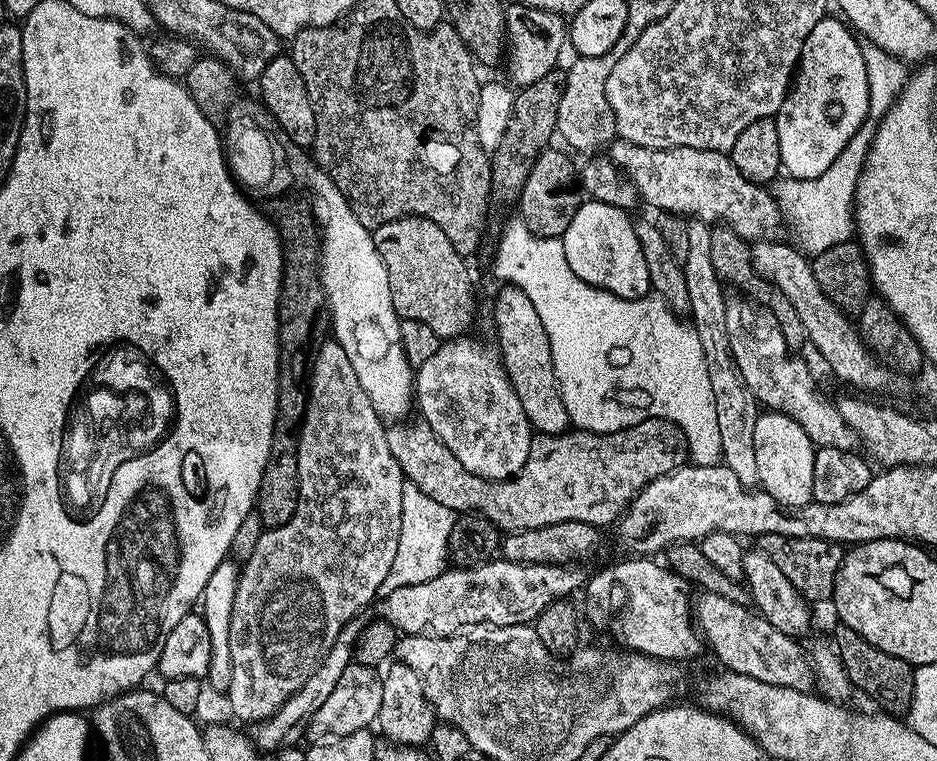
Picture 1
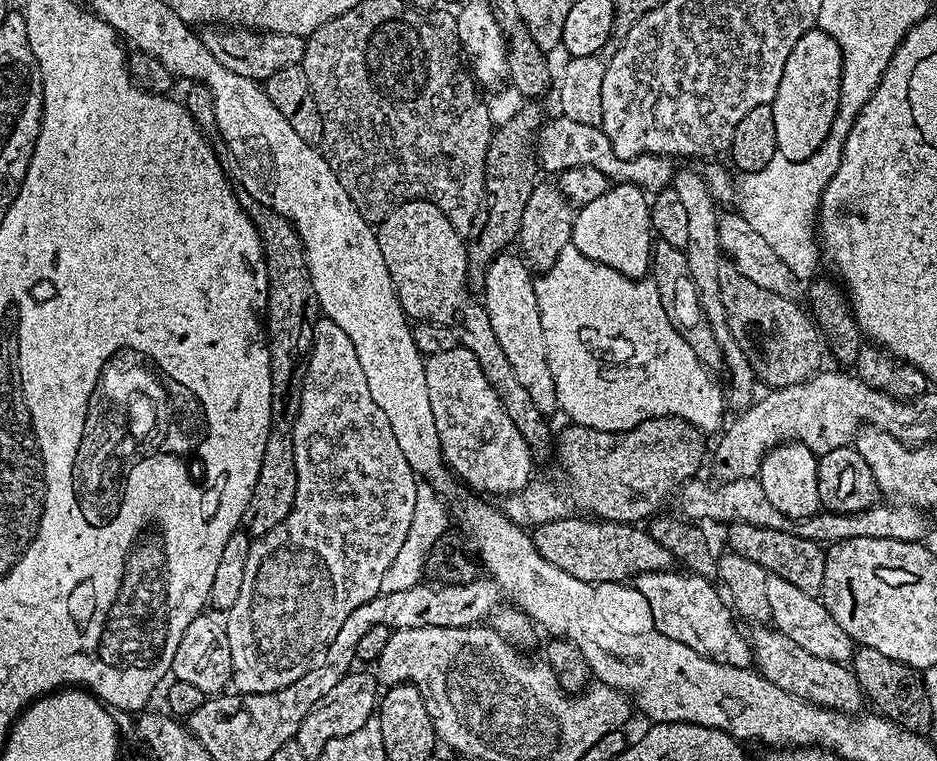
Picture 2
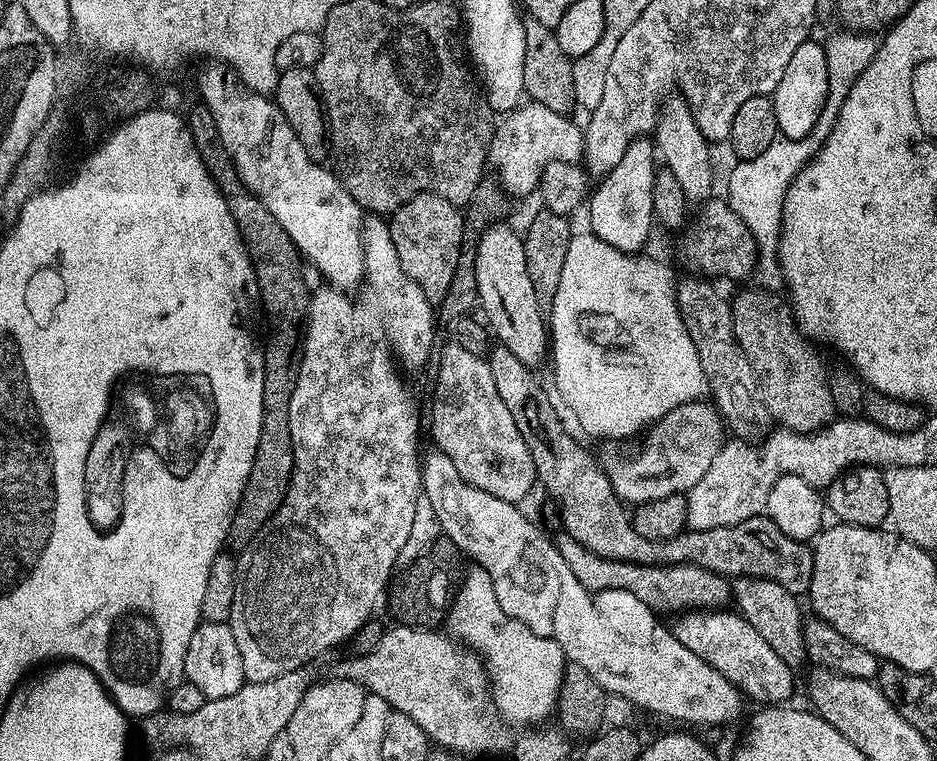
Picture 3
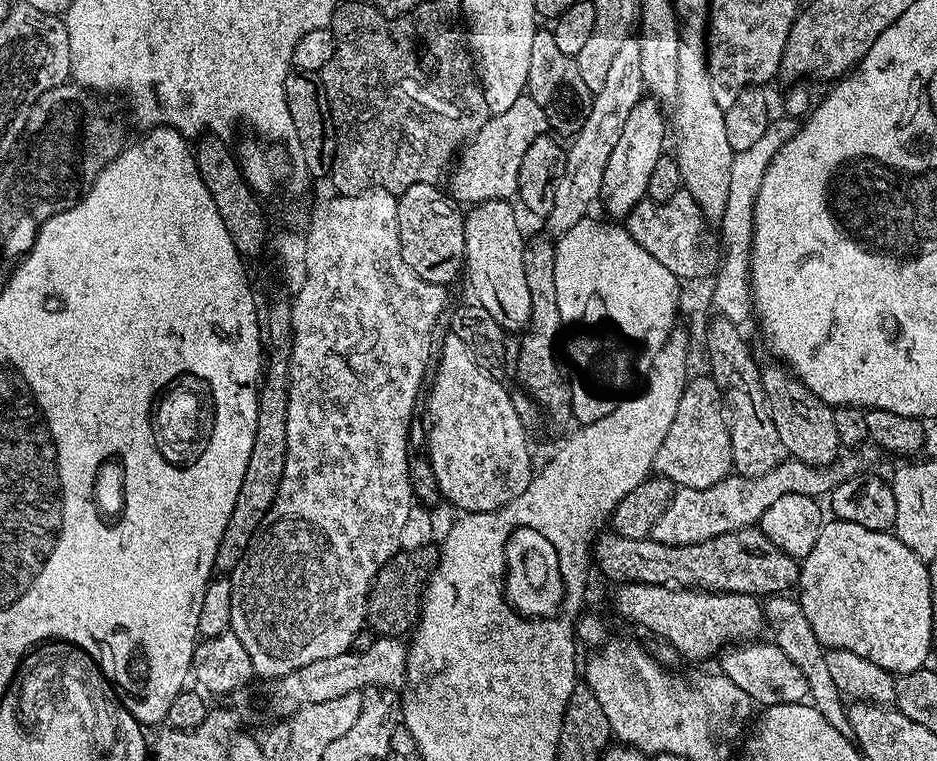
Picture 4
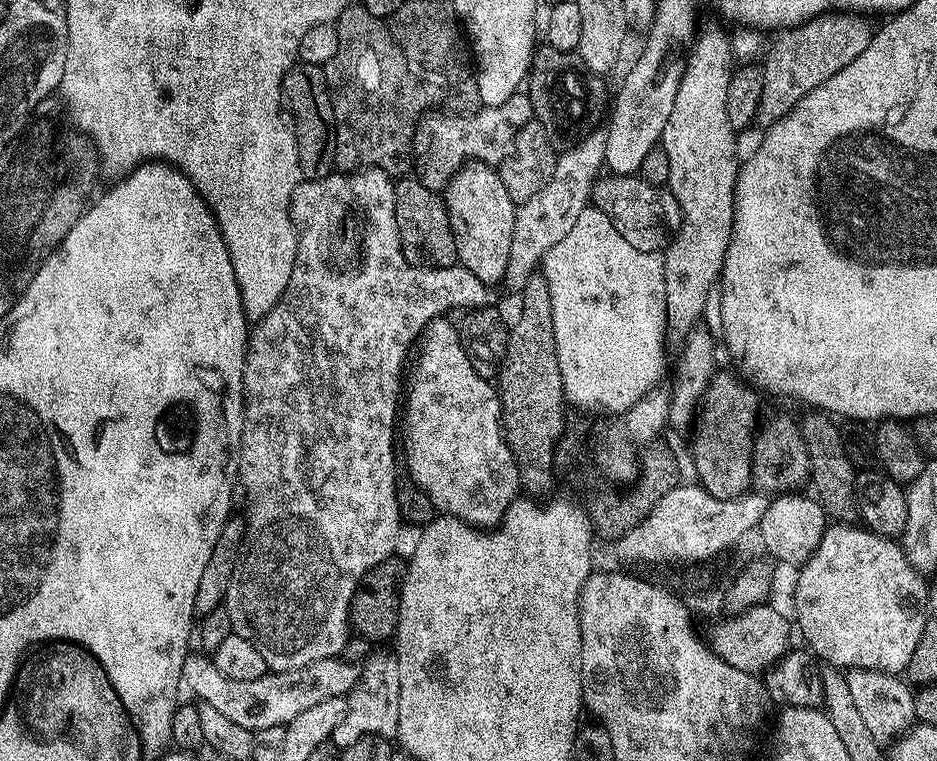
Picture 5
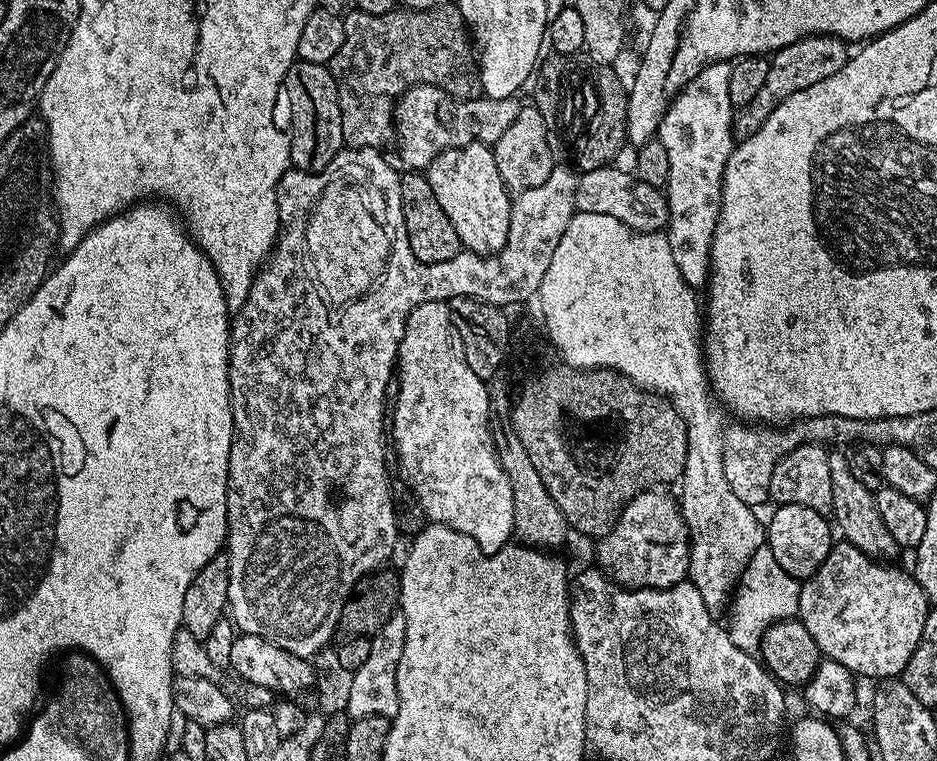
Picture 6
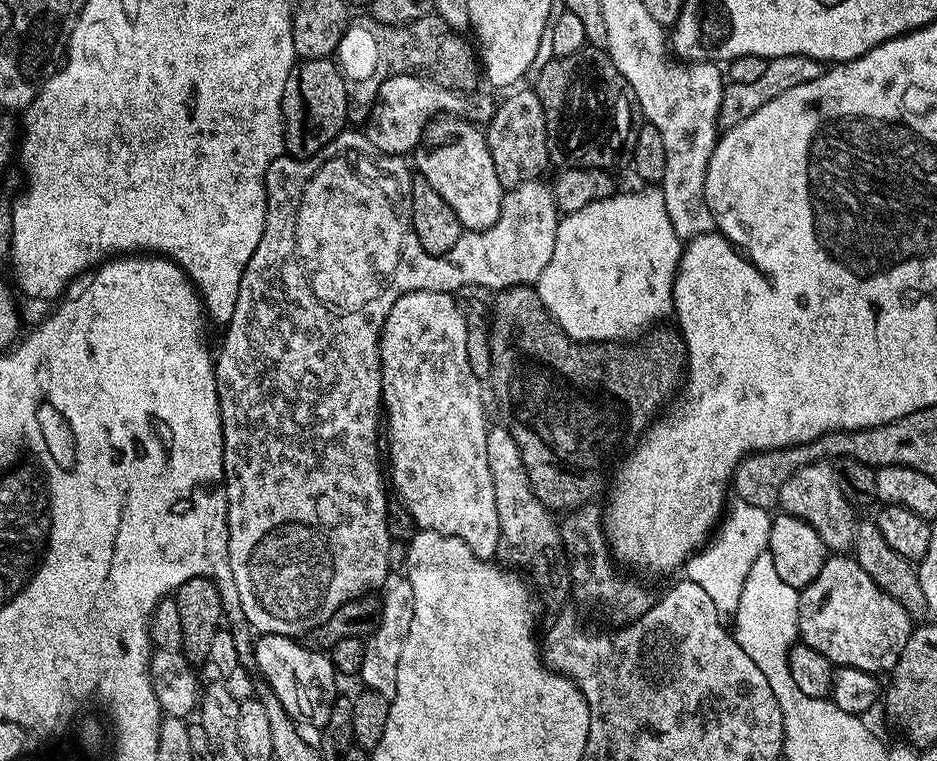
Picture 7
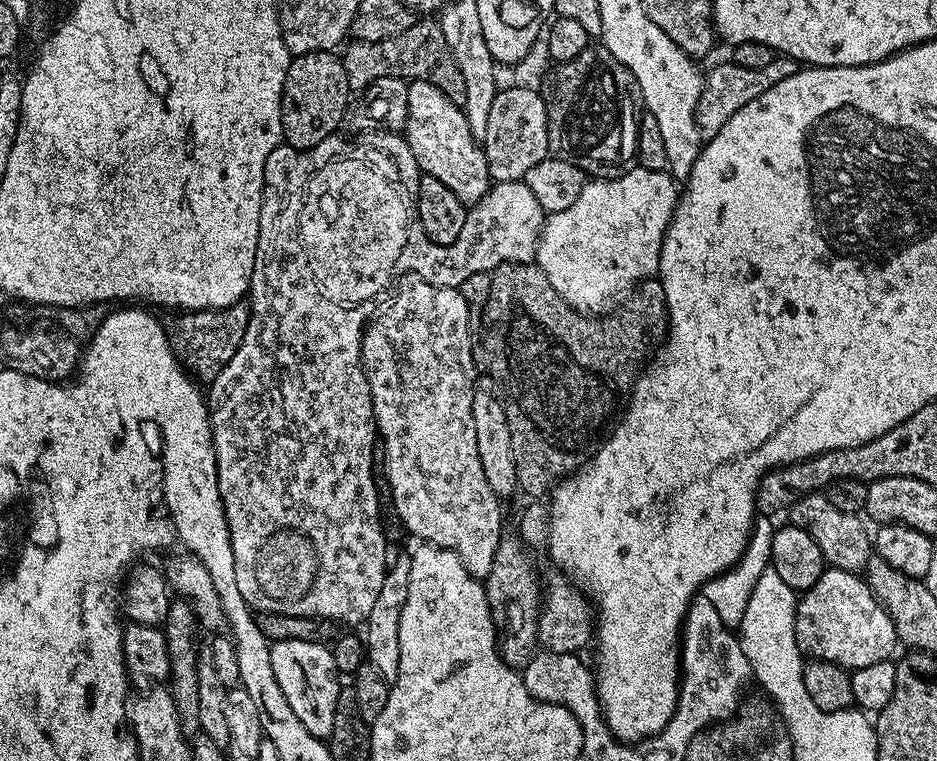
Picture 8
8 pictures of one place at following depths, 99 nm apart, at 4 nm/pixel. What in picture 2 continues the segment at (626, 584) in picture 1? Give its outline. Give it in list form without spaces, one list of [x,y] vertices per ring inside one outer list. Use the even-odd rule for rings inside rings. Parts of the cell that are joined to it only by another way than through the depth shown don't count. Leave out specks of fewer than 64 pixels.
[[[676,571],[644,572],[635,577],[634,586],[642,594],[642,598],[650,602],[654,626],[658,626],[658,630],[666,634],[666,638],[682,642],[682,646],[690,646],[690,650],[700,652],[714,662],[735,668],[752,668],[754,661],[749,637],[740,633],[739,626],[735,624],[737,621],[733,609],[726,603],[717,585],[701,576]]]

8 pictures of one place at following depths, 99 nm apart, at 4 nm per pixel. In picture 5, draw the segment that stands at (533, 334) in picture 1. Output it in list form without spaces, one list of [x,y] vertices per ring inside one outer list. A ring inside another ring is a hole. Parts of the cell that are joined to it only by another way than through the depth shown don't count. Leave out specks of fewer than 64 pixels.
[[[468,162],[457,169],[442,192],[444,205],[448,207],[450,226],[456,239],[456,259],[463,267],[469,268],[486,285],[495,285],[495,280],[503,281],[511,254],[511,238],[514,236],[517,203],[510,198],[502,182],[499,171],[491,164]]]

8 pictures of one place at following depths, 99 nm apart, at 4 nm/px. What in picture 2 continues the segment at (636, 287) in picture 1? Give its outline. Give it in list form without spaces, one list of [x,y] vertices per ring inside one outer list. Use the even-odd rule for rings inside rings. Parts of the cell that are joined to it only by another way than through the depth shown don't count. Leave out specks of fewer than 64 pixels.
[[[613,183],[602,198],[594,198],[594,202],[576,212],[571,244],[586,254],[586,258],[610,266],[610,270],[618,270],[618,274],[629,276],[631,280],[647,277],[654,245],[649,203],[649,197],[639,186]]]

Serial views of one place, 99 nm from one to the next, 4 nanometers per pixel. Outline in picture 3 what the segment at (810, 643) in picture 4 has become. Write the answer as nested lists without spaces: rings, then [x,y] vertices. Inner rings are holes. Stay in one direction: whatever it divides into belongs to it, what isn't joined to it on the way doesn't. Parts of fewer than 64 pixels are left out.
[[[753,576],[739,577],[732,584],[732,600],[735,611],[762,634],[762,642],[778,654],[778,658],[785,660],[793,670],[799,669],[800,659],[805,659],[804,650],[804,622],[805,613],[800,613],[801,601],[790,595],[778,582],[770,582],[766,578],[754,578]]]

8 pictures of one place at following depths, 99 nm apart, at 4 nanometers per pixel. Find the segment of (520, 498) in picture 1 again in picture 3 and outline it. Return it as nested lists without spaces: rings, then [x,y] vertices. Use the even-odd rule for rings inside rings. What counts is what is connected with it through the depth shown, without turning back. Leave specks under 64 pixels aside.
[[[695,400],[667,412],[643,433],[642,439],[640,449],[633,456],[628,452],[608,452],[604,460],[602,456],[605,476],[620,501],[628,506],[687,494],[695,484],[702,482],[702,474],[710,470],[710,462],[714,462],[721,444],[725,443],[726,428],[711,403]]]

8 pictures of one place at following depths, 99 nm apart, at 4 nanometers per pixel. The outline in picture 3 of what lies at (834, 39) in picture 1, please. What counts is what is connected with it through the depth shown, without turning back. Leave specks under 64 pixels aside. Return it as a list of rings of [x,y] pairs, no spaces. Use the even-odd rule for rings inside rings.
[[[806,39],[802,46],[798,46],[798,50],[794,50],[794,55],[790,57],[786,71],[782,74],[782,82],[778,82],[776,91],[771,95],[779,135],[792,142],[808,139],[822,114],[827,93],[828,75],[824,45],[819,39]]]

